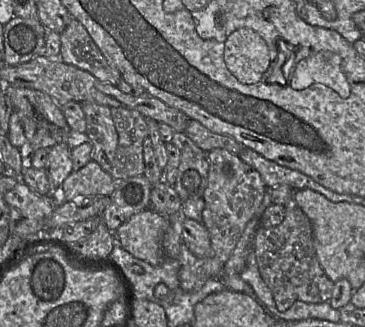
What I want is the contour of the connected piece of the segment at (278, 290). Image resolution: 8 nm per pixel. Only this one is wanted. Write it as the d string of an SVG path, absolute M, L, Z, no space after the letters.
M293 195L284 204L282 222L273 227L260 227L254 238L254 253L260 275L272 292L280 311L288 309L295 301L323 303L329 301L334 282L321 267L313 244L311 221L296 203Z

